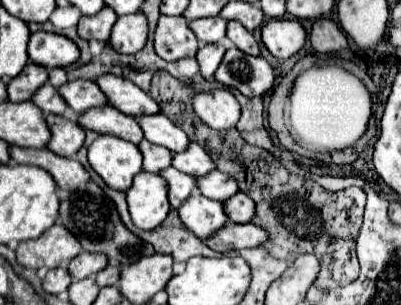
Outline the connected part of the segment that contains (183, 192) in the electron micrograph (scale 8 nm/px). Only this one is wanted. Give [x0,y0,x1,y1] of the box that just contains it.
[159,167,197,209]

